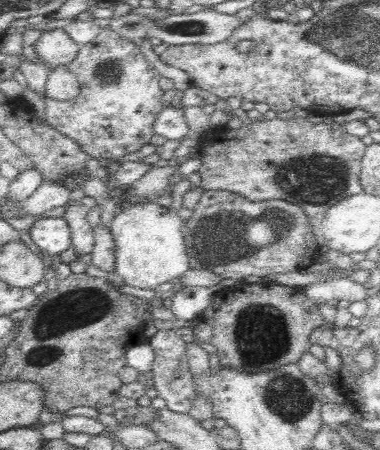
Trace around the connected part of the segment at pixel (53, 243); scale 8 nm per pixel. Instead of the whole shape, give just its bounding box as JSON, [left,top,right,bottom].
[30,213,71,256]

